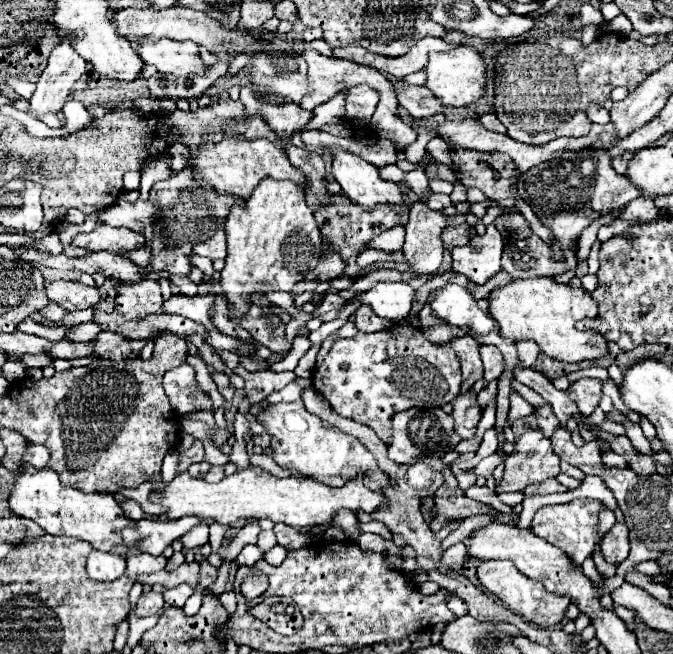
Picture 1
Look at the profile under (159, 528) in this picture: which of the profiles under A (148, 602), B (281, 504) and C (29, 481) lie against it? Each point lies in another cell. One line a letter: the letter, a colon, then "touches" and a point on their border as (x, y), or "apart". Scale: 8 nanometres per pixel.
A: apart
B: touches (184, 517)
C: touches (123, 540)

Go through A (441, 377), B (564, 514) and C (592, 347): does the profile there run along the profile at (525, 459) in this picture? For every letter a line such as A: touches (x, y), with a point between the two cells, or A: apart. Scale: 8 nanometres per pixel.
A: apart
B: apart
C: apart

